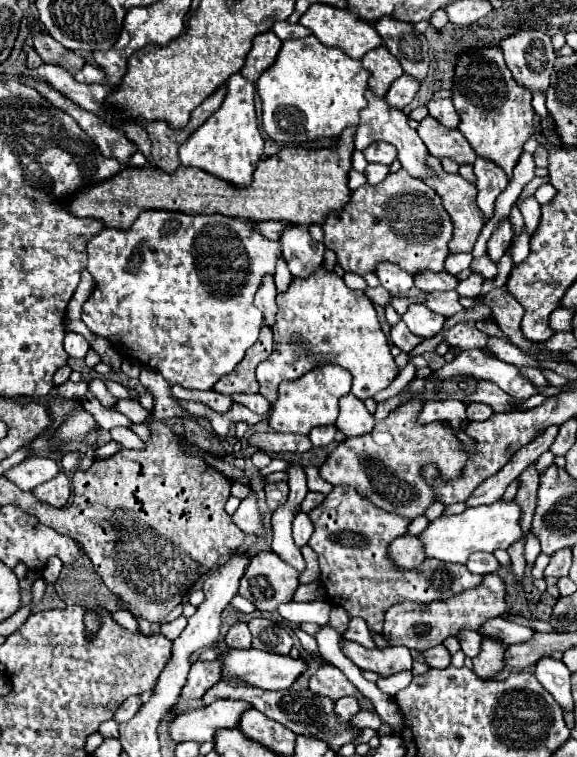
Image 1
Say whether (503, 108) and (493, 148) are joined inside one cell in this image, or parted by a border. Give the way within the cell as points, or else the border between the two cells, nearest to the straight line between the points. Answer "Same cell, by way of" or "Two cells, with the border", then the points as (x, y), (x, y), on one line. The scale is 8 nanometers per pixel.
Same cell, by way of (498, 149)

